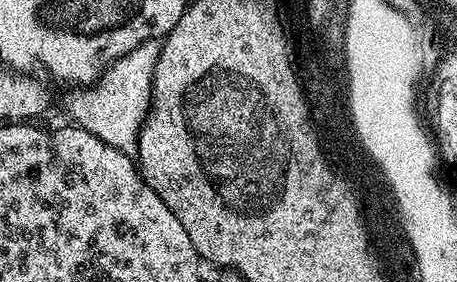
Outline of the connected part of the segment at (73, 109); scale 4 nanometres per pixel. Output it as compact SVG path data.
M155 40L145 41L134 51L130 51L118 58L117 61L113 61L93 84L69 92L72 94L68 97L68 113L73 117L69 118L79 128L90 131L90 135L102 139L102 143L120 149L126 154L131 154L140 137L140 128L144 125L144 120L148 118L148 111L152 107L152 76L159 54L160 45Z

